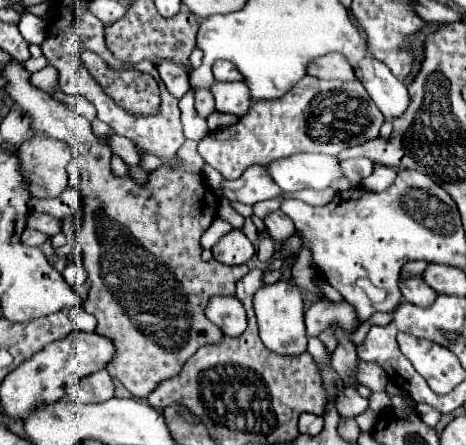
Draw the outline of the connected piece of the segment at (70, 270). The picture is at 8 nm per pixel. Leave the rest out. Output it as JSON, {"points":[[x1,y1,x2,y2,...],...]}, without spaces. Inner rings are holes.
{"points":[[68,264,66,270,62,272,62,276,66,278,66,282,70,286,80,286,86,282,86,270,80,264]]}

